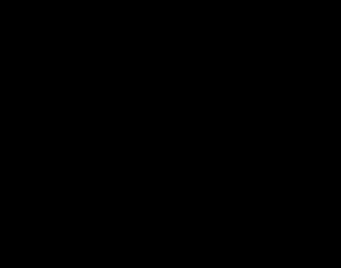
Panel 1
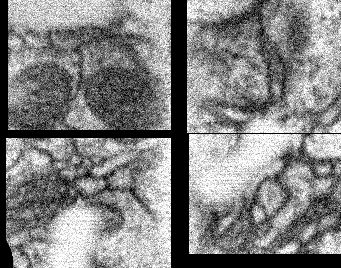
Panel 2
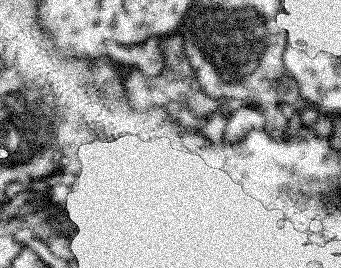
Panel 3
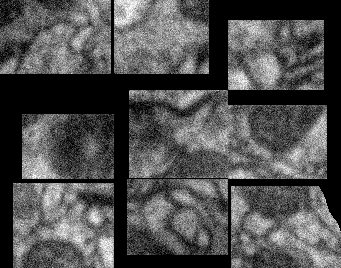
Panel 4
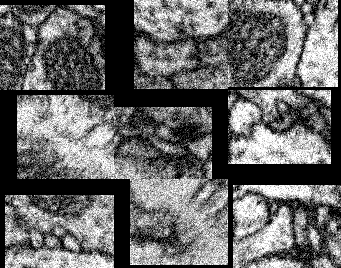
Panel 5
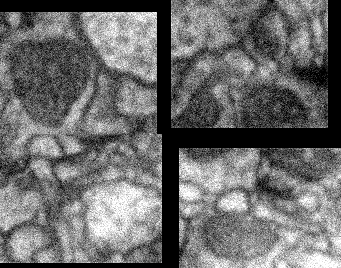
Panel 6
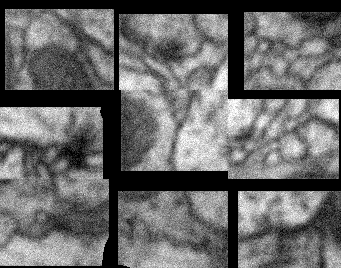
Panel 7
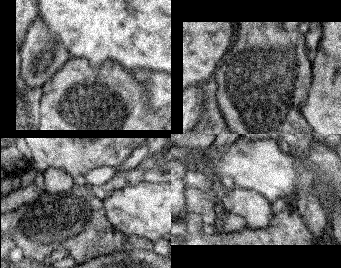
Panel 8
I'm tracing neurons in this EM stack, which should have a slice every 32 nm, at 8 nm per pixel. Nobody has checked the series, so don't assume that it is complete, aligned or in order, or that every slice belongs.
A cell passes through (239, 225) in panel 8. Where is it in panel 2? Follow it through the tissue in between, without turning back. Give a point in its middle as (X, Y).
(271, 197)

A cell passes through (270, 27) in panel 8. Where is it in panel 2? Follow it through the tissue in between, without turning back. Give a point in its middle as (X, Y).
(306, 28)

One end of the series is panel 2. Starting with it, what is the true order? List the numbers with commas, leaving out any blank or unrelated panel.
2, 4, 7, 5, 3, 6, 8

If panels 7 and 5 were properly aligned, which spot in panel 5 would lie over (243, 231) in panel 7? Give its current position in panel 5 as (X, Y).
(159, 34)

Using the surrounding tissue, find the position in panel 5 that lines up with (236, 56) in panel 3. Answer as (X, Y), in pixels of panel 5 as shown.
(254, 58)

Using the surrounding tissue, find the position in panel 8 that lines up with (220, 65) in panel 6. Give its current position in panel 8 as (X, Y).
(94, 78)

